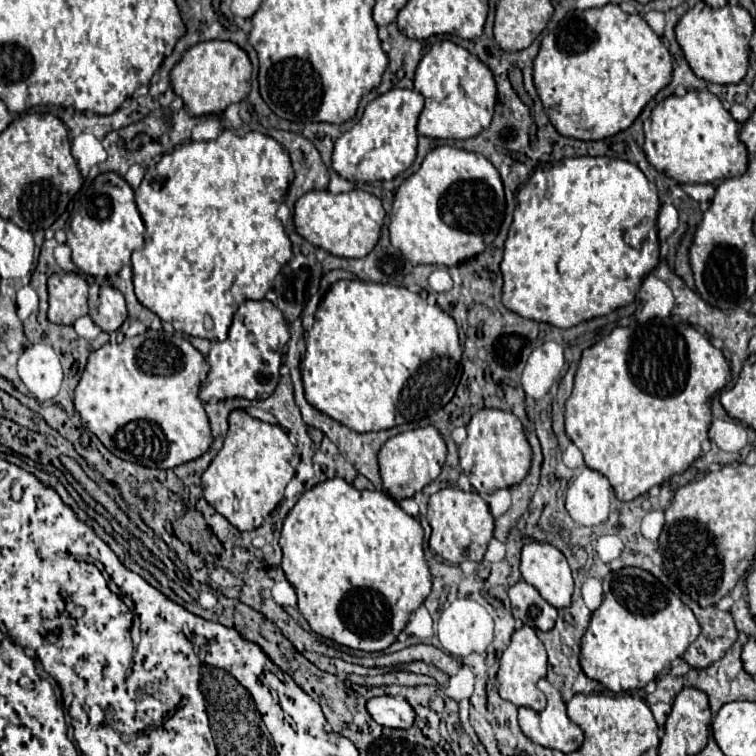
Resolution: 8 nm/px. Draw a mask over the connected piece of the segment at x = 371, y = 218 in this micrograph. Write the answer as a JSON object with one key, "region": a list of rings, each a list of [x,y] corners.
{"region":[[[308,191],[296,201],[296,231],[314,247],[322,247],[338,257],[366,257],[374,249],[384,223],[384,209],[376,195],[366,191],[350,191],[332,195],[330,191]]]}

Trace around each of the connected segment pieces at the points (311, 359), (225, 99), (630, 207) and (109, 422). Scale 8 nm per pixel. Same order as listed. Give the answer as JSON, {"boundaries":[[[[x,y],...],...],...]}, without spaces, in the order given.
{"boundaries":[[[[354,279],[336,281],[320,301],[314,315],[314,327],[306,337],[306,353],[300,367],[306,401],[334,421],[358,433],[366,433],[426,419],[442,409],[458,387],[460,357],[462,347],[458,343],[458,327],[438,305],[430,305],[406,287]]],[[[202,41],[190,47],[182,59],[174,65],[170,79],[178,97],[182,97],[186,111],[194,117],[202,115],[218,115],[230,103],[240,103],[250,93],[250,77],[252,63],[244,49],[240,49],[232,41]]],[[[566,157],[560,163],[536,169],[534,175],[520,187],[516,199],[518,199],[518,205],[514,211],[514,221],[510,225],[508,239],[504,244],[502,265],[500,265],[503,277],[502,303],[510,311],[514,311],[526,319],[544,321],[544,323],[550,323],[554,327],[568,329],[568,327],[574,327],[582,321],[608,315],[610,311],[632,303],[636,297],[636,291],[640,289],[640,285],[644,281],[644,277],[658,265],[658,255],[660,255],[658,253],[660,251],[658,229],[656,229],[656,215],[660,209],[658,189],[654,183],[650,183],[646,179],[646,175],[634,163],[628,163],[622,159],[612,159],[612,157]]],[[[148,329],[142,335],[126,337],[122,343],[106,343],[88,357],[88,365],[76,387],[74,405],[82,423],[116,457],[144,467],[170,469],[198,459],[212,445],[208,415],[198,399],[198,387],[206,373],[208,361],[182,333]]]]}

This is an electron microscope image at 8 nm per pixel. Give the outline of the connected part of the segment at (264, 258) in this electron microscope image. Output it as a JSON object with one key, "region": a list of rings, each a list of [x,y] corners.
{"region":[[[224,129],[218,139],[198,141],[198,143],[190,141],[186,145],[176,147],[172,153],[162,155],[154,167],[146,169],[146,175],[144,175],[140,187],[136,189],[136,205],[142,215],[144,225],[146,225],[146,243],[140,251],[132,253],[132,281],[138,301],[144,307],[148,307],[152,313],[156,313],[162,321],[172,323],[172,327],[176,331],[182,331],[192,337],[206,337],[210,341],[226,340],[228,329],[232,325],[232,317],[234,317],[238,305],[248,299],[254,299],[254,301],[264,299],[264,295],[272,289],[274,277],[280,273],[282,265],[292,257],[292,243],[290,243],[288,235],[284,233],[282,221],[276,217],[276,211],[278,211],[280,203],[284,201],[292,179],[294,179],[294,169],[292,169],[288,153],[276,139],[272,139],[260,131],[248,131],[246,135],[236,135],[232,129]]]}

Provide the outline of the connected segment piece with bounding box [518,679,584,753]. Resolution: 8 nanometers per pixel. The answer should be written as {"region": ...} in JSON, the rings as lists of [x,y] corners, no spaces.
{"region":[[[546,679],[538,683],[538,689],[546,695],[548,705],[540,713],[528,707],[518,709],[518,723],[522,733],[542,747],[550,747],[562,753],[576,751],[584,741],[584,733],[568,719],[562,695]]]}

